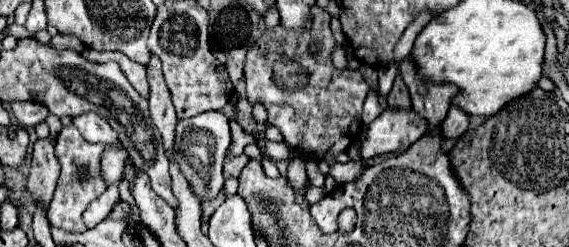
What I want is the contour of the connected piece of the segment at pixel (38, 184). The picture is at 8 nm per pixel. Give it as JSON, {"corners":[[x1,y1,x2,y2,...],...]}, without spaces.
{"corners":[[37,139,31,153,31,171,27,177,27,191,33,195,35,203,43,203,49,209,55,183,59,177,59,161,53,153,53,139]]}

